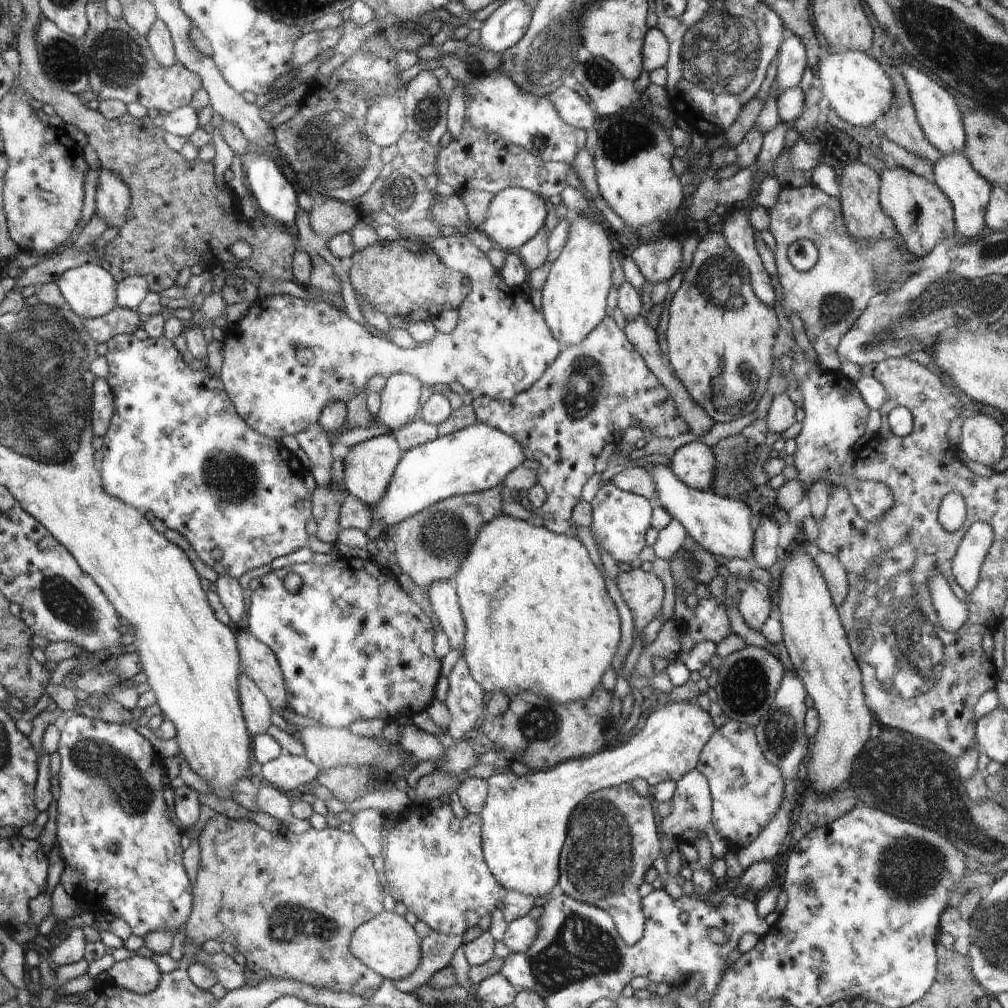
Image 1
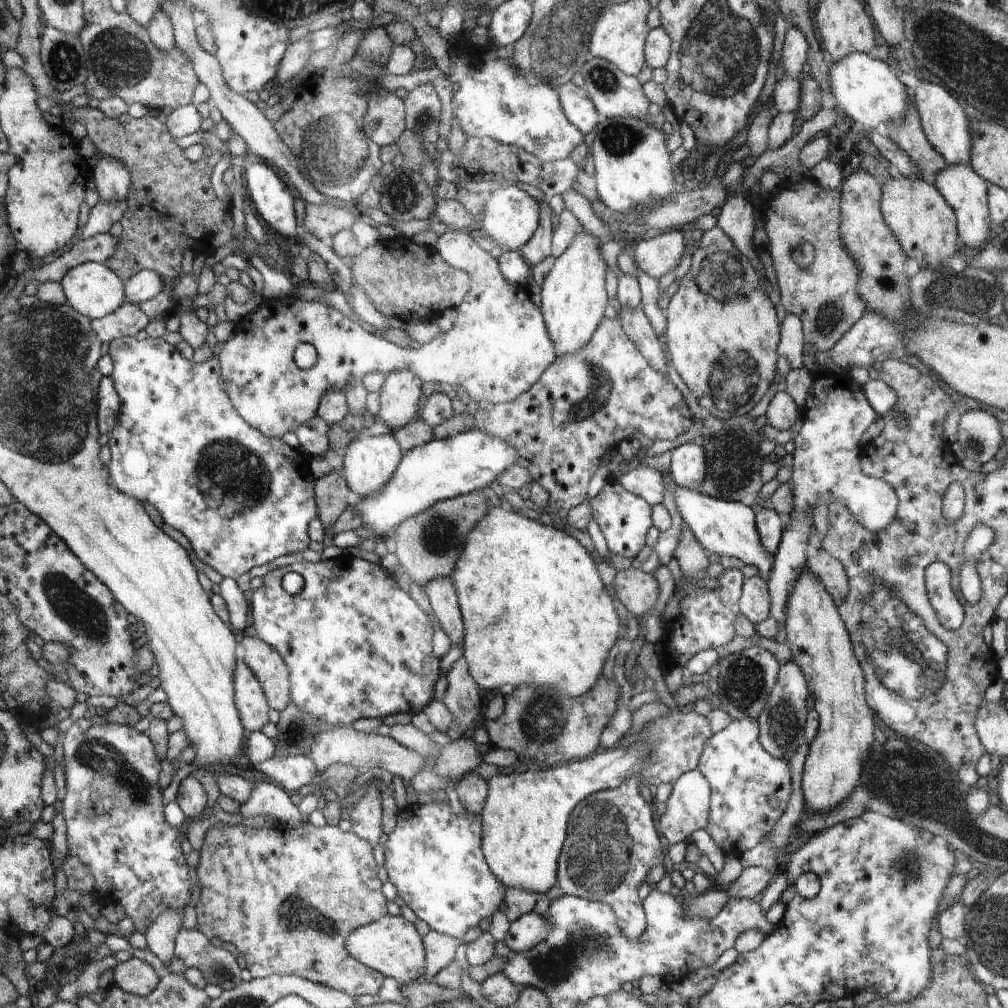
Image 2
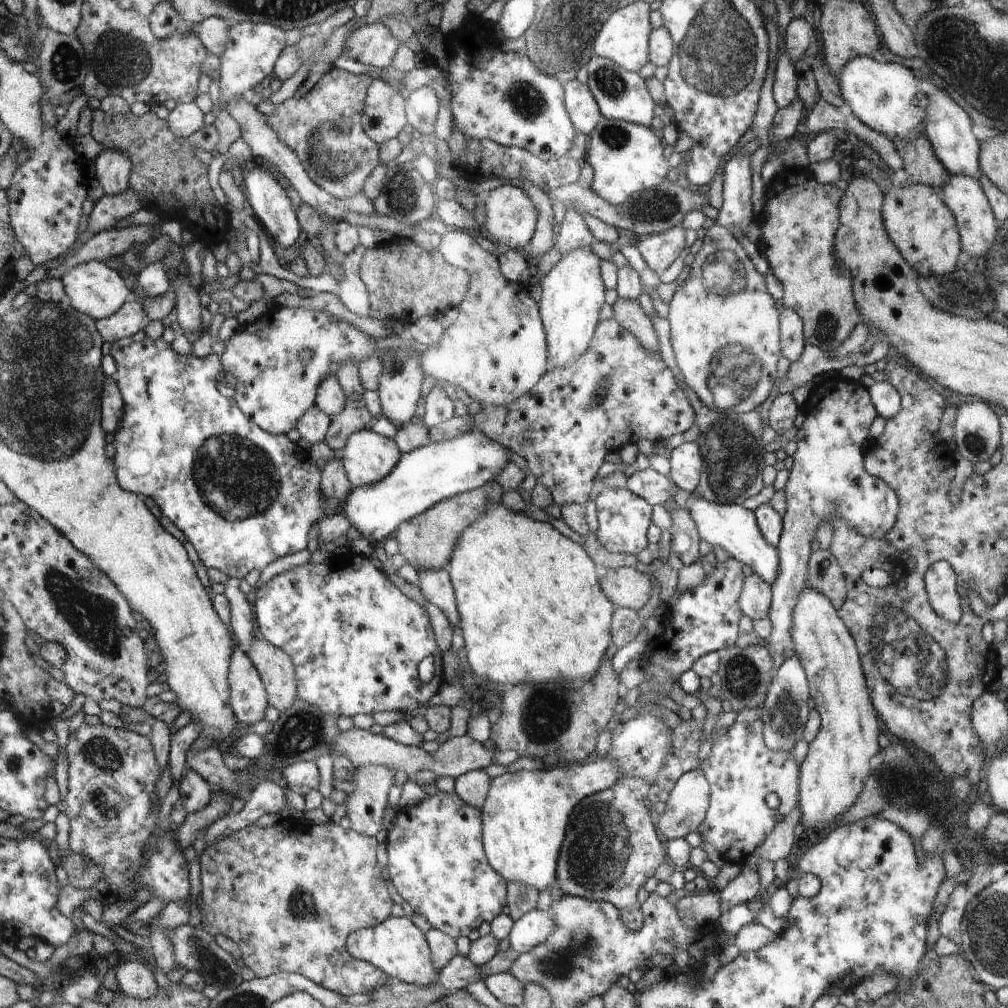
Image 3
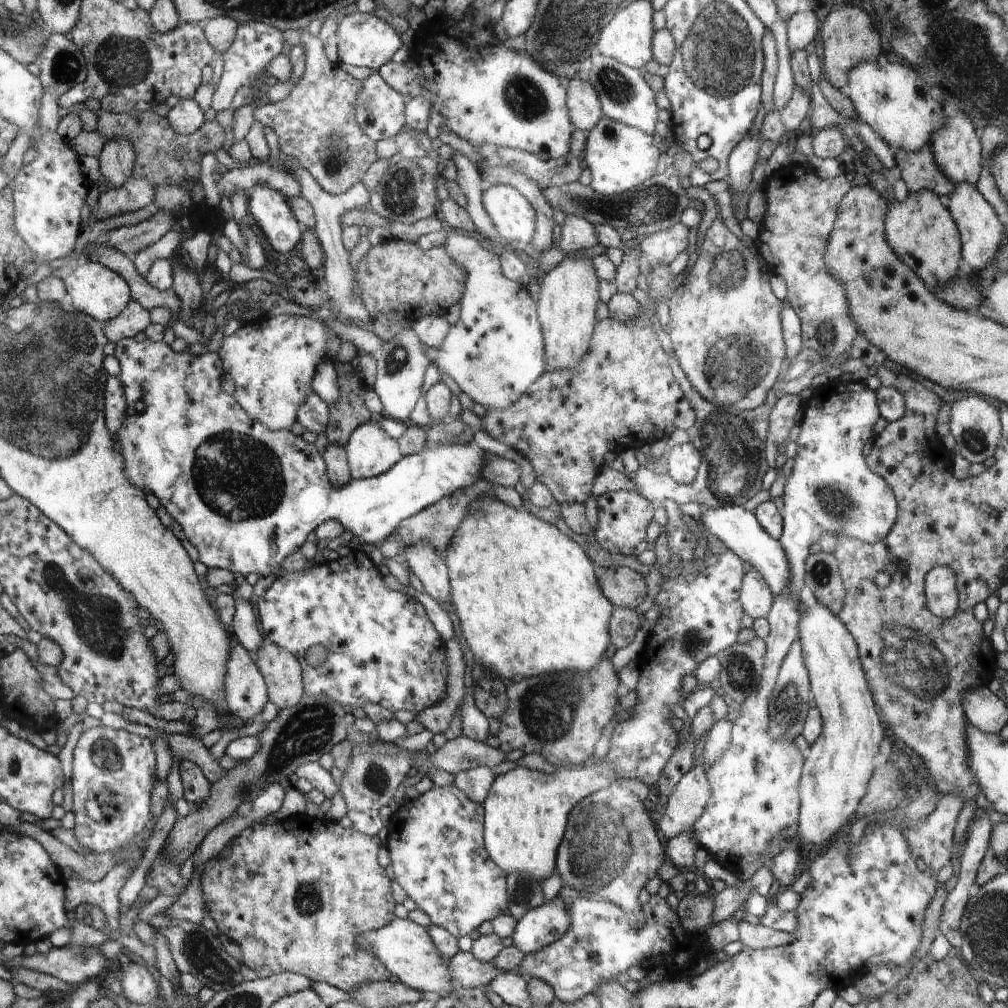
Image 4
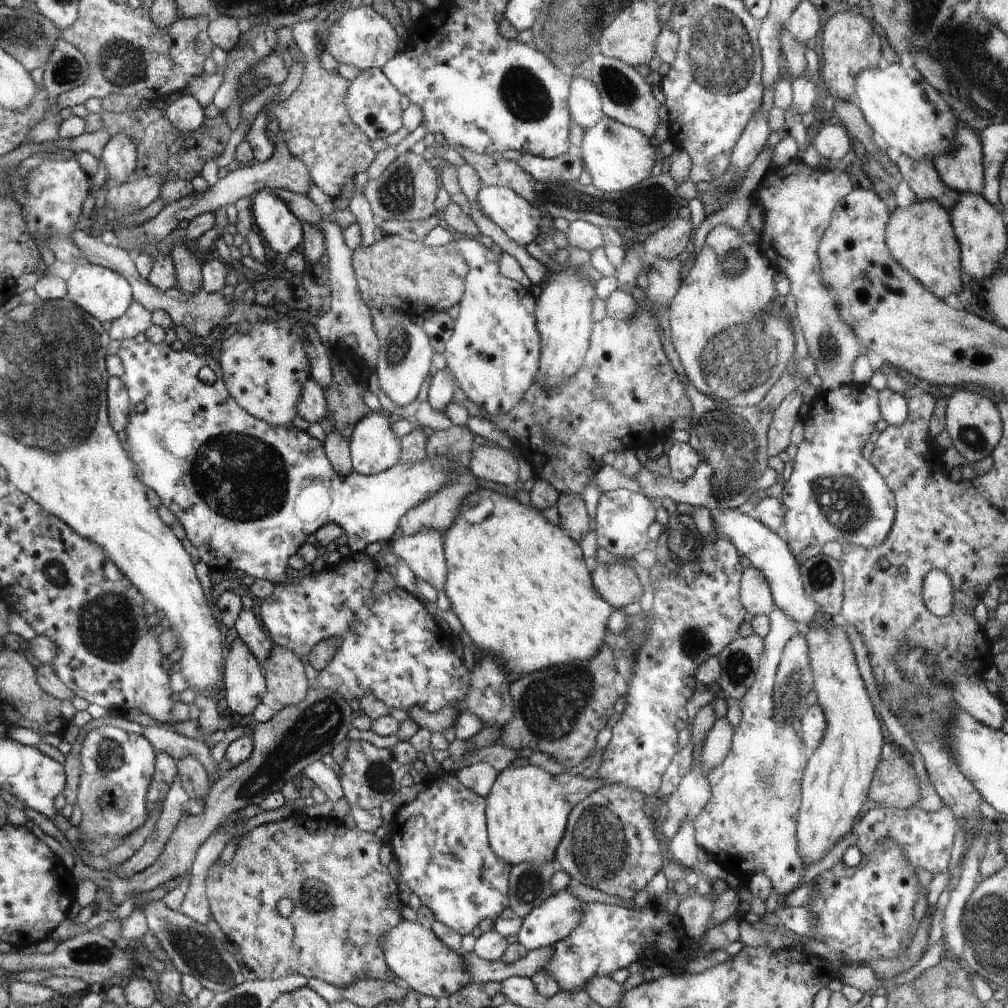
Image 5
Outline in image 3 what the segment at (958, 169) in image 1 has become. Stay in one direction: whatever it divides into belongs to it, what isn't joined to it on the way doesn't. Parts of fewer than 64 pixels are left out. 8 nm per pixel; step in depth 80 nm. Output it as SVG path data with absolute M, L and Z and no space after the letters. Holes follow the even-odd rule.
M951 175L948 184L945 184L940 189L940 193L944 204L948 206L956 219L962 250L964 250L964 252L967 252L971 258L980 258L980 256L987 254L990 248L996 246L994 240L996 240L998 229L996 227L996 221L998 220L992 212L986 195L982 192L982 187L977 177Z

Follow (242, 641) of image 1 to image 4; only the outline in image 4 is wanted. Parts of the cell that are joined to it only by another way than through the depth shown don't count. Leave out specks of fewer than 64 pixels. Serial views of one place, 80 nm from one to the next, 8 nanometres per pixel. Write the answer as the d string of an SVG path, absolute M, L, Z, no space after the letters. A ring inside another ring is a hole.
M268 639L257 650L255 657L269 685L270 702L280 710L297 705L306 693L301 663L297 658Z

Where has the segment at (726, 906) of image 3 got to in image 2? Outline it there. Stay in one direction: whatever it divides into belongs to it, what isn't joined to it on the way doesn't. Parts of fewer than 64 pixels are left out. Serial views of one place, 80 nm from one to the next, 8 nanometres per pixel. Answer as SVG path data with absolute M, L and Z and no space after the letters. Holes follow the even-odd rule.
M743 867L742 874L729 886L727 893L732 899L757 900L772 880L765 868Z

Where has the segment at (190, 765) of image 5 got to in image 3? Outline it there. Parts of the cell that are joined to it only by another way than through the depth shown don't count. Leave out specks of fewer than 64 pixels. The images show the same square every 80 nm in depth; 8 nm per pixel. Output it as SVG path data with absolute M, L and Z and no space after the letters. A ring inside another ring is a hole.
M186 768L179 782L180 799L186 812L201 811L214 796L211 783L202 778L194 769Z

